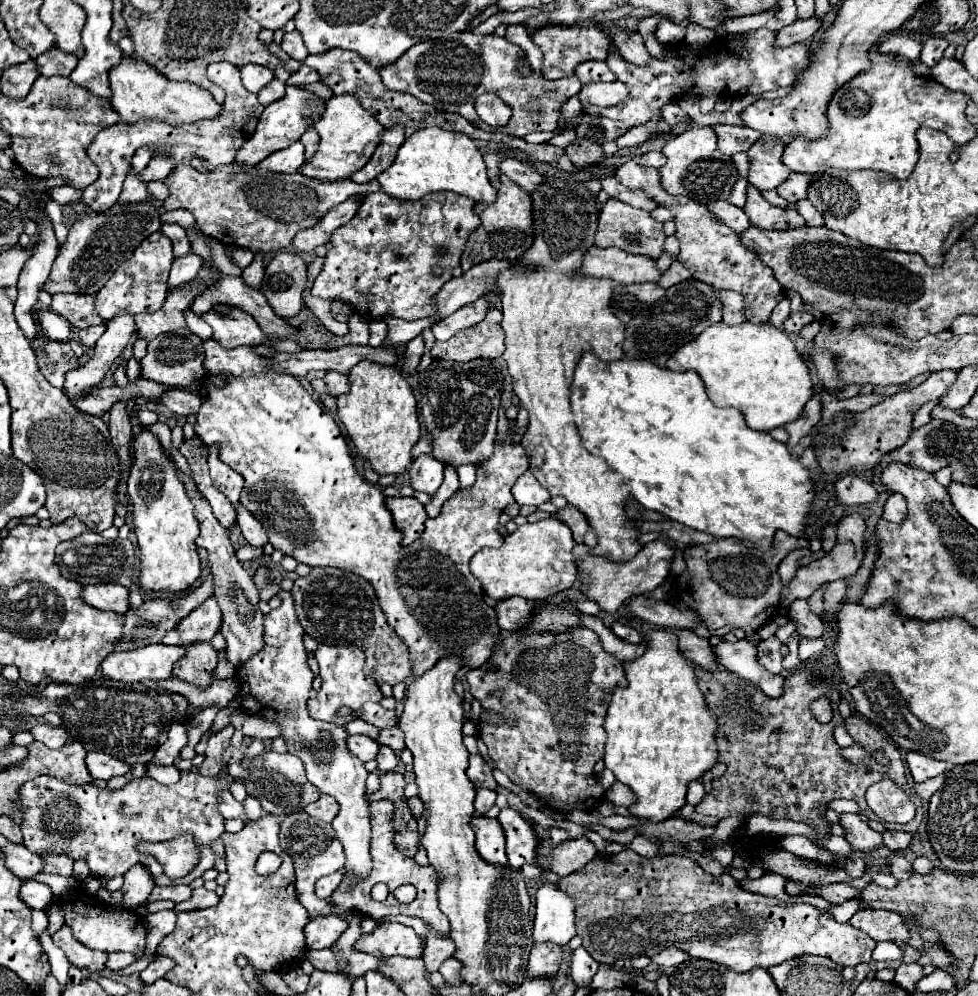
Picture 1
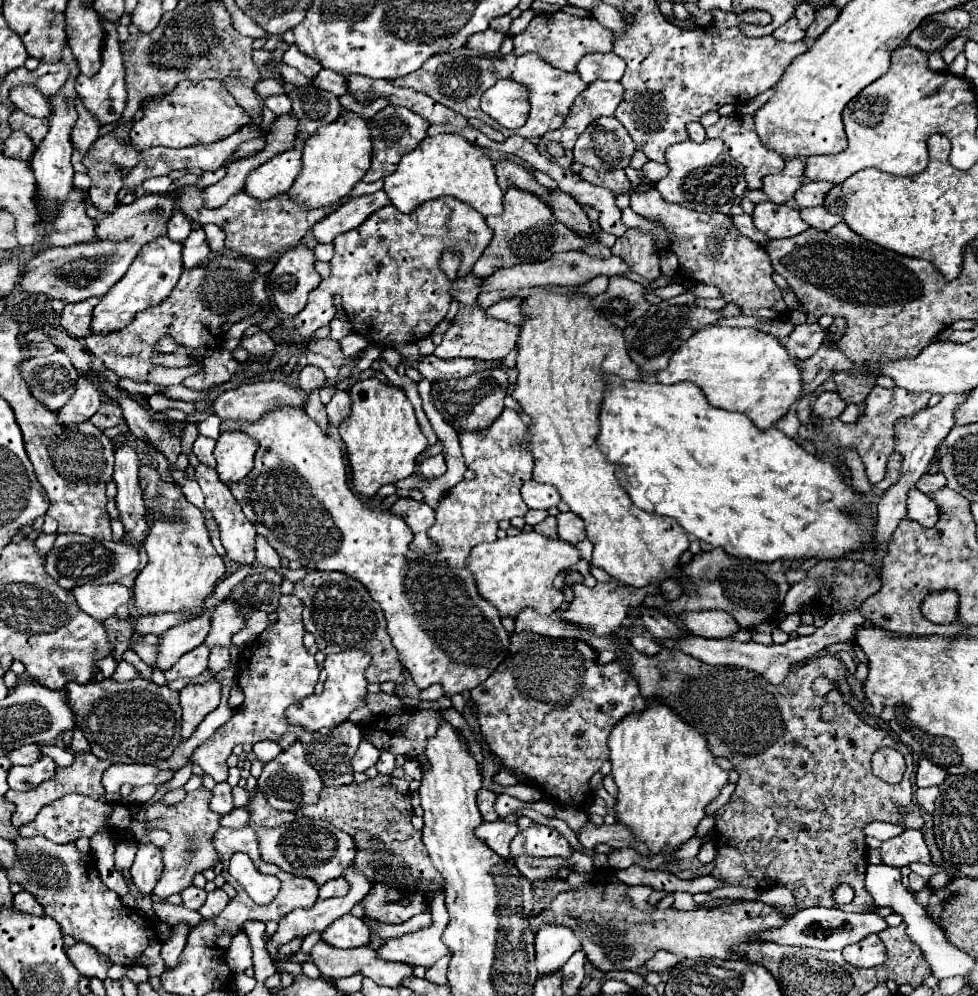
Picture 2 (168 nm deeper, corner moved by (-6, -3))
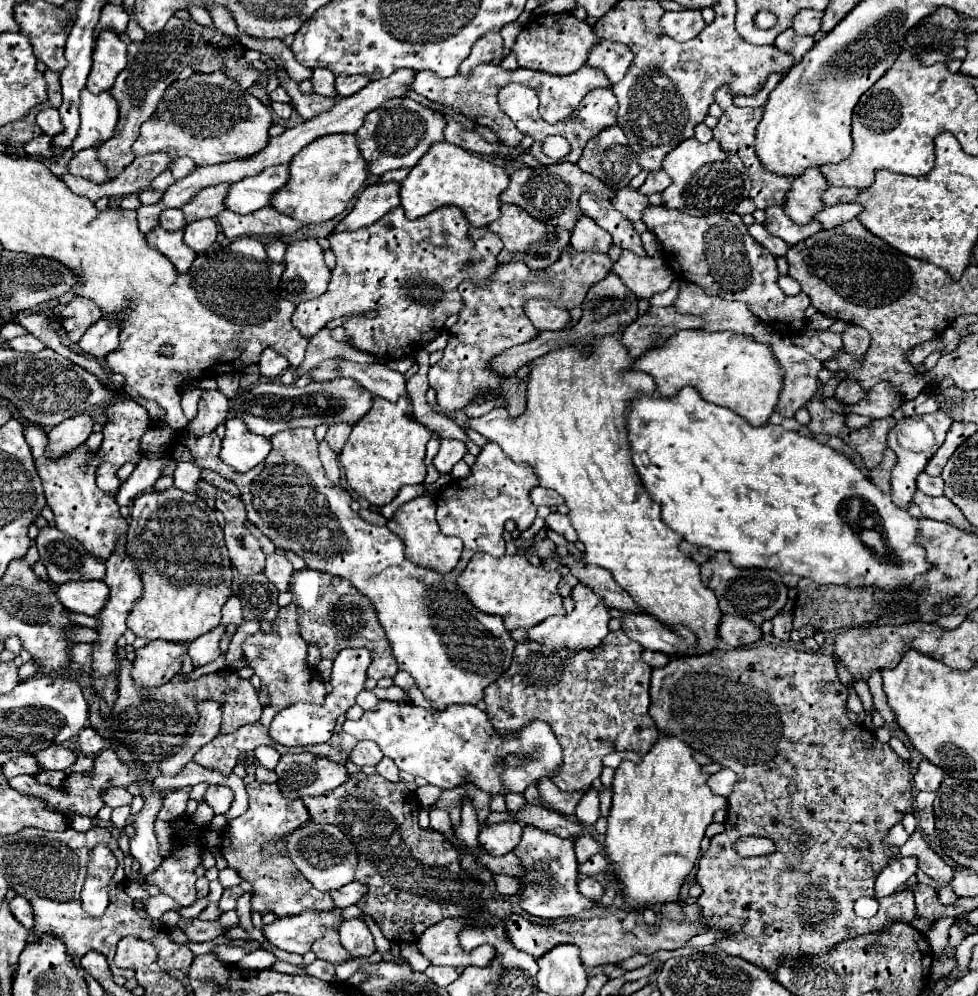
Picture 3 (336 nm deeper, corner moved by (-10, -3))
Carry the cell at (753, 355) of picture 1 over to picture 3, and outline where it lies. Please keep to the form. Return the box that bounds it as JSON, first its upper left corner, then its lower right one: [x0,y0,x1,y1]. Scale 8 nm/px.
[632,331,784,427]

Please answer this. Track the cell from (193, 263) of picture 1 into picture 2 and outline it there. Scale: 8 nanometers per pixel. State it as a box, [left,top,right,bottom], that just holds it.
[184,229,210,269]

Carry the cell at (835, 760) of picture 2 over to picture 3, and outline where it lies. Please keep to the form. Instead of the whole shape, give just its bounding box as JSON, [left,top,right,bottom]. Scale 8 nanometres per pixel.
[650,645,916,973]

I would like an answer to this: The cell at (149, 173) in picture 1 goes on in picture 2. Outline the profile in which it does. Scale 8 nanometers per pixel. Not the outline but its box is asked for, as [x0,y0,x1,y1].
[142,177,172,193]

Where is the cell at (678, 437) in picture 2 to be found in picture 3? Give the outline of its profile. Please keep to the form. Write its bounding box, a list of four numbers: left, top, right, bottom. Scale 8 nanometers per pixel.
[626,387,932,593]

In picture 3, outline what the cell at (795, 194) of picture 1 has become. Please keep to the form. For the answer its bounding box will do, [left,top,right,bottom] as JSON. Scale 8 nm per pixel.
[822,187,860,205]

